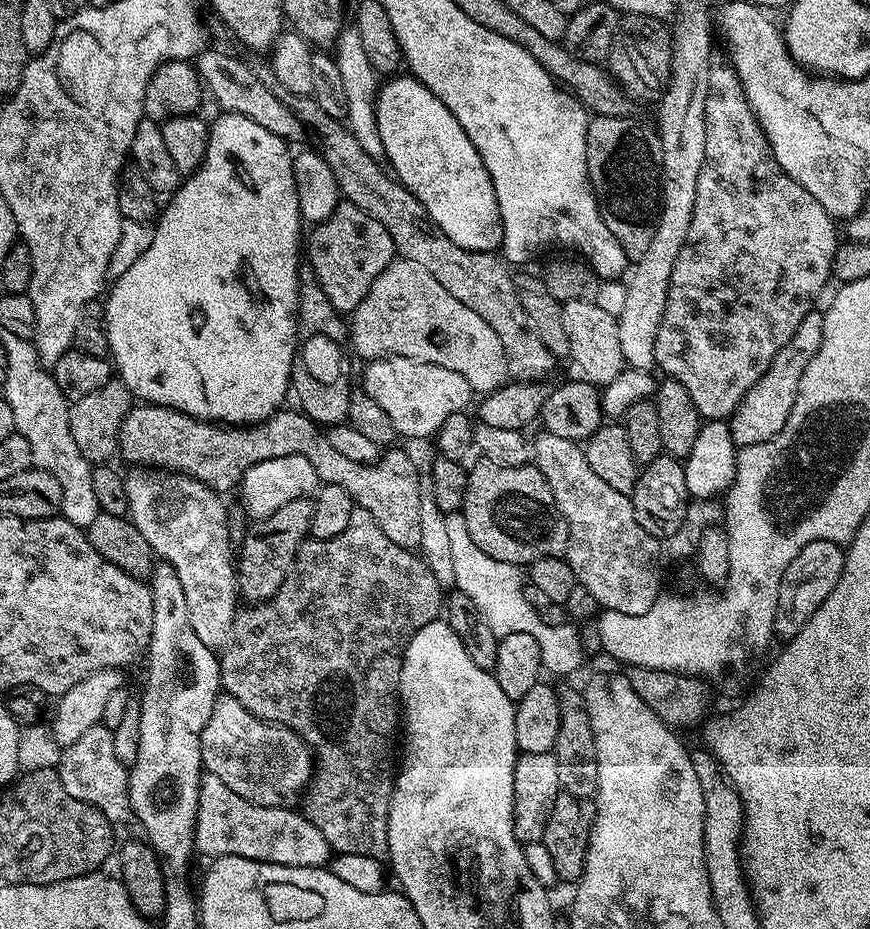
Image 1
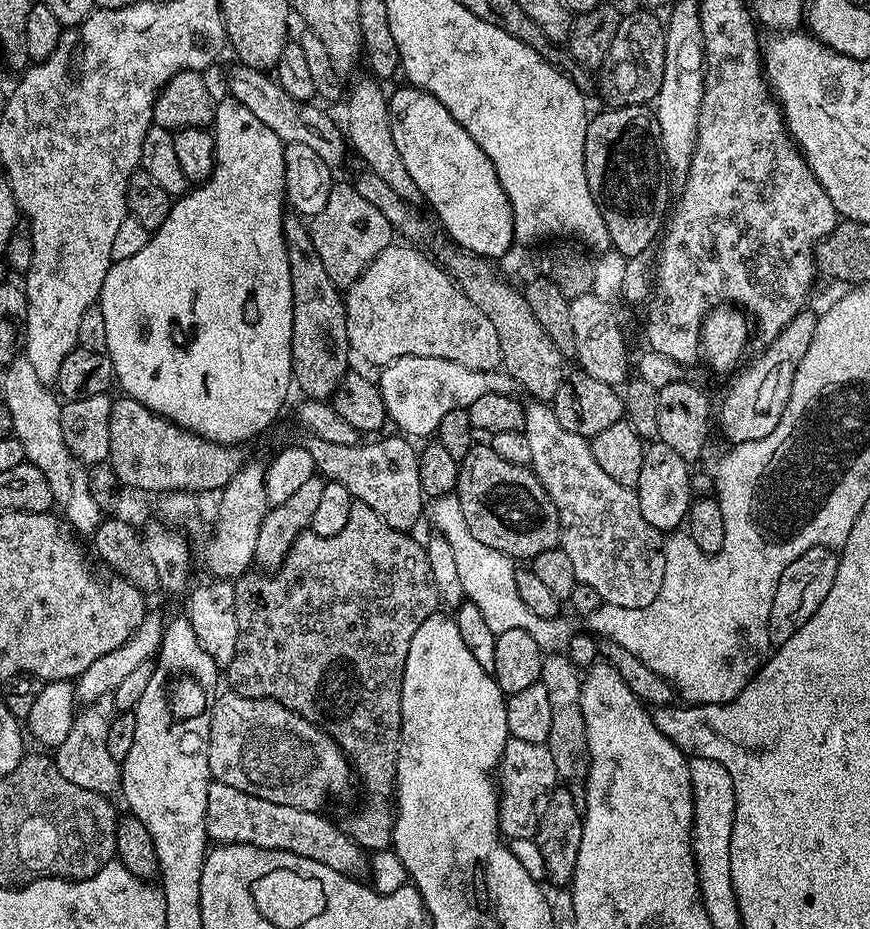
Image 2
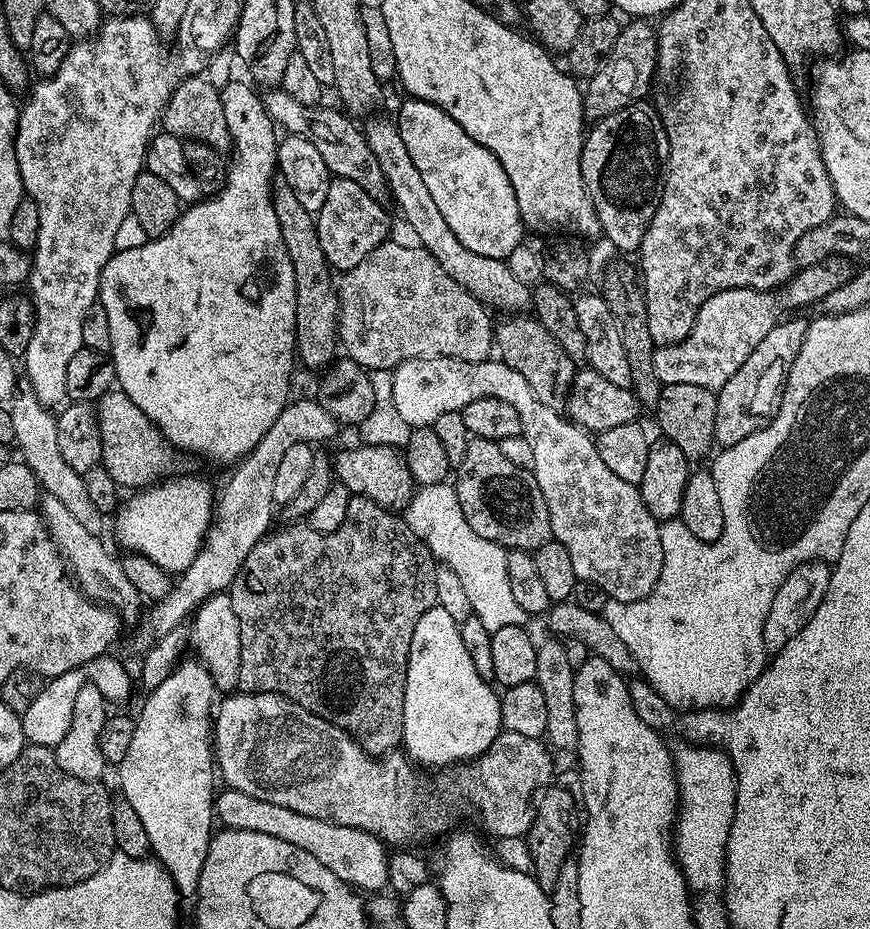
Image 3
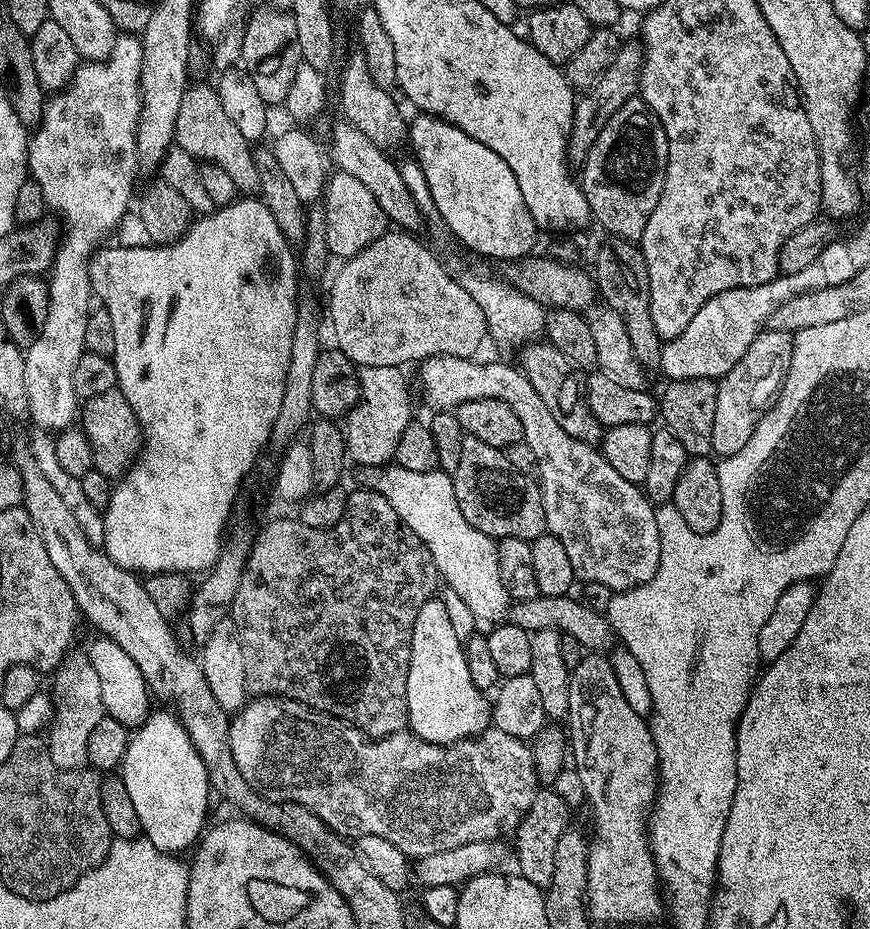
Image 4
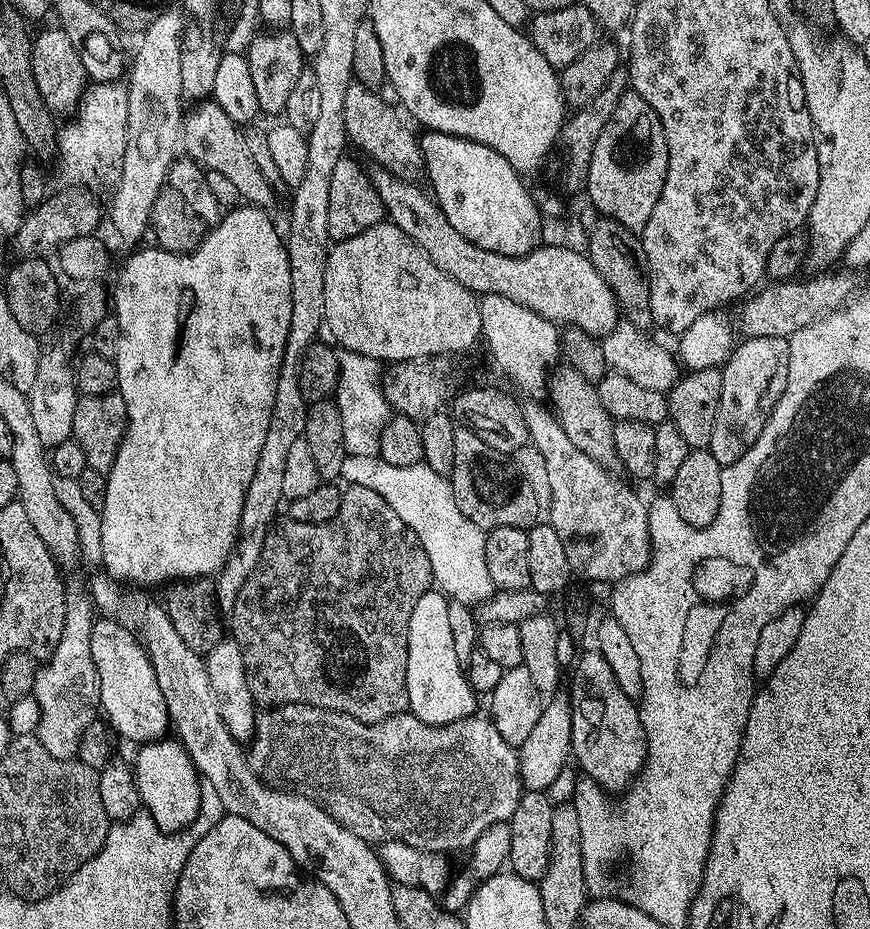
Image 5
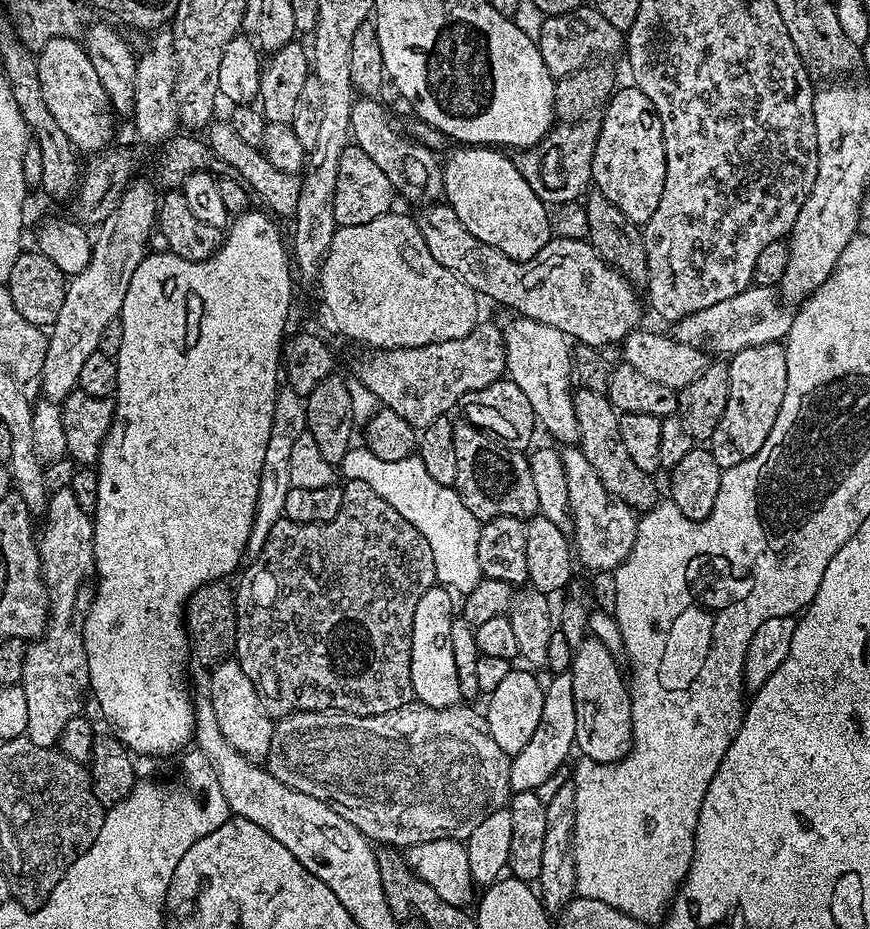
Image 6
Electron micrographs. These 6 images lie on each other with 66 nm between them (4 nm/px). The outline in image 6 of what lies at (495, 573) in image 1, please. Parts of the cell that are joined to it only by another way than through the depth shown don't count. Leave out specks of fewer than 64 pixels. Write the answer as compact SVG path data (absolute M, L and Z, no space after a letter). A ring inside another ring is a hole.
M353 446L346 458L342 458L338 472L345 481L353 480L370 486L378 498L386 498L386 502L390 502L390 506L394 506L394 510L398 510L398 514L402 514L402 518L406 518L406 522L426 538L426 546L430 546L430 554L434 558L436 579L443 587L456 594L466 594L478 586L482 578L478 566L481 521L466 510L455 487L447 488L442 486L442 482L434 482L434 478L430 478L419 455L402 458L402 462L382 462L382 458L374 458L374 454L370 454L367 446Z

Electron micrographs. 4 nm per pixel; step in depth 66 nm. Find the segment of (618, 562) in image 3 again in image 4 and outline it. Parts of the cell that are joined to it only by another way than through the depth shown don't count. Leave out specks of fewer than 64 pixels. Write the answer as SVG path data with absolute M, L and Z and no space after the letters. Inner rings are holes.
M431 356L429 360L423 361L423 363L419 365L419 368L420 388L424 391L425 402L432 407L432 410L455 410L462 402L472 402L474 398L498 398L502 402L506 402L506 406L510 406L510 410L514 410L514 414L518 414L518 422L522 422L522 430L524 431L523 443L532 449L535 471L537 473L540 471L538 483L542 496L542 506L546 514L546 529L554 538L558 538L558 542L562 542L562 547L566 549L566 554L570 557L570 566L574 566L574 574L581 581L602 582L602 586L610 586L613 593L626 592L630 588L637 588L646 582L650 582L650 578L654 578L654 574L658 570L658 562L660 561L660 539L658 538L656 508L652 501L645 496L643 487L639 484L626 482L626 478L621 478L621 476L615 472L614 466L610 466L610 462L606 462L606 458L599 447L582 442L578 438L570 438L570 434L566 434L566 430L562 430L562 426L558 426L558 422L554 422L554 414L550 414L550 410L546 410L546 405L542 403L541 396L534 391L534 386L530 386L530 382L515 363L499 364L496 360L488 360L485 364L479 364L478 361L479 359L466 356Z

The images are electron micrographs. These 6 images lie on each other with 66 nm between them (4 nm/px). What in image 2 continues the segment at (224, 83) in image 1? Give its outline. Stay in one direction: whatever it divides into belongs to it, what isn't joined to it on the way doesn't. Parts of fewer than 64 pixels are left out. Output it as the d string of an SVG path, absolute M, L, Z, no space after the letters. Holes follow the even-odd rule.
M237 63L236 69L227 73L227 91L231 99L246 106L254 118L259 118L263 124L270 126L274 134L283 140L285 144L301 144L310 146L322 162L330 169L339 169L338 166L344 160L344 155L349 155L350 145L346 139L346 132L343 127L336 125L336 120L328 112L323 112L319 108L321 105L316 102L305 102L298 98L290 98L286 90L271 75L257 70L257 68L247 68L246 65Z

